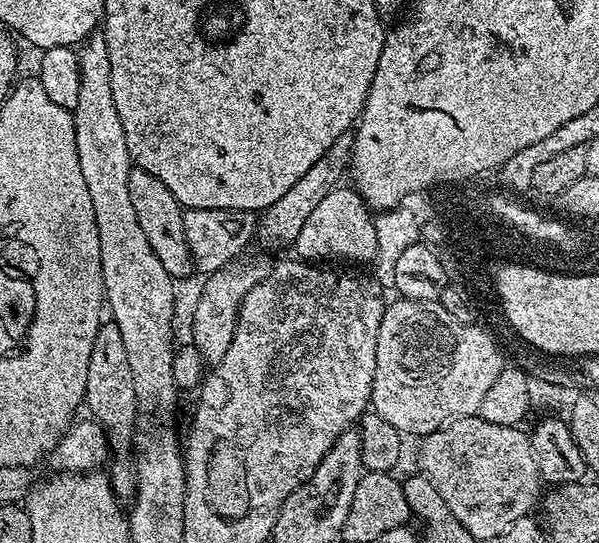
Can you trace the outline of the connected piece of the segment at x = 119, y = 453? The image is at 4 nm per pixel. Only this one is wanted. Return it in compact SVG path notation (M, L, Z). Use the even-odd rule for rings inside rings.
M112 324L99 325L96 332L96 340L92 344L92 356L88 360L88 380L86 381L84 406L85 409L91 410L89 413L92 415L92 418L102 426L102 430L106 433L106 438L109 442L109 449L112 451L114 457L108 466L110 487L114 489L114 493L118 495L119 499L133 499L134 464L130 457L134 445L134 421L138 415L138 409L136 408L136 387L132 384L132 367L128 364L128 352L124 349L124 340L120 336L120 328L116 328Z

